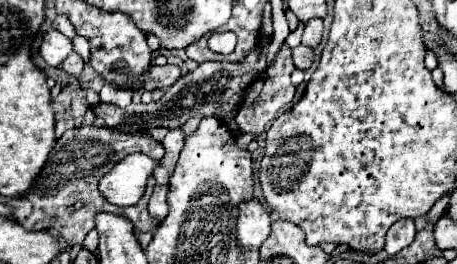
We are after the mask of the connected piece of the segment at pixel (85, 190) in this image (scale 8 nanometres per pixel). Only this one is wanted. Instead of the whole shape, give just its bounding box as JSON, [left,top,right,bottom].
[19,126,165,244]

